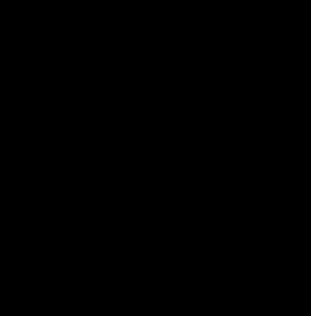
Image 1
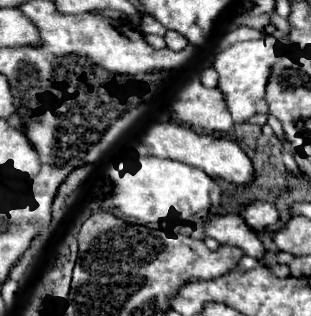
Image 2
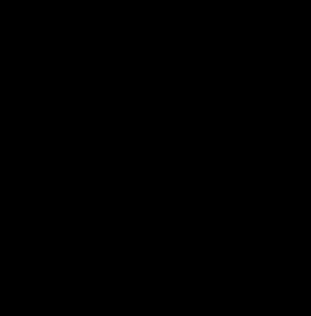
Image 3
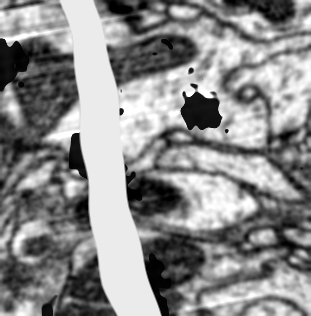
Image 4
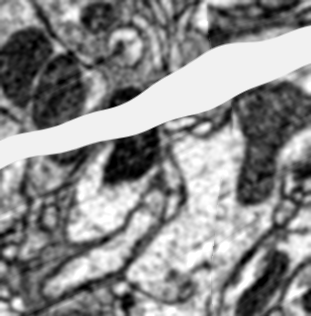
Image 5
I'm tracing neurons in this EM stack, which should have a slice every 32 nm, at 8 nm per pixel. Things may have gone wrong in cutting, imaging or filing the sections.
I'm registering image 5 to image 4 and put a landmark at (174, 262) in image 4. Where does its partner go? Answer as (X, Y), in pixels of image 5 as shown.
(55, 116)

